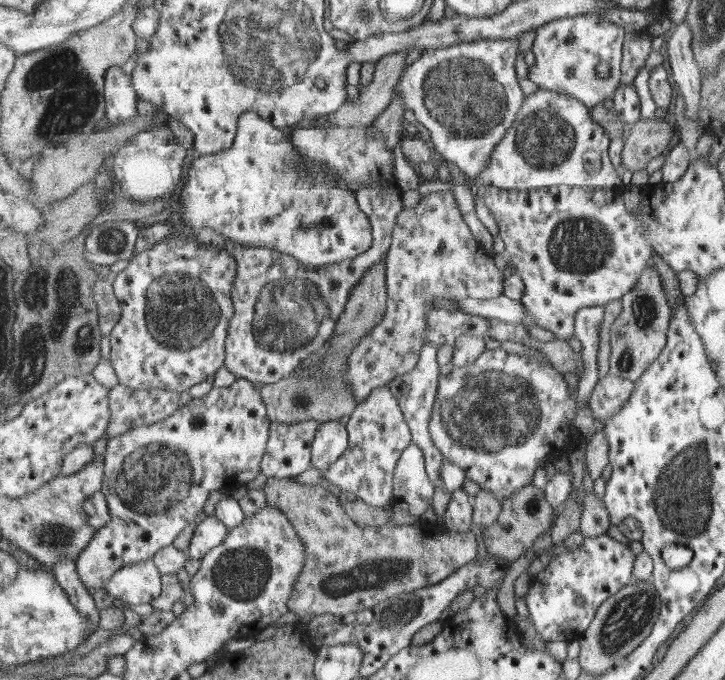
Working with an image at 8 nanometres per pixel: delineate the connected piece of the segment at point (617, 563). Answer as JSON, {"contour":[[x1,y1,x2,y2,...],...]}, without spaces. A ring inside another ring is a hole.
{"contour":[[606,534,586,538,581,546,555,556,553,565,532,577,526,598,537,632,545,641,579,641,596,618,599,607,633,581,635,561,637,554,631,552,628,544,613,540]]}

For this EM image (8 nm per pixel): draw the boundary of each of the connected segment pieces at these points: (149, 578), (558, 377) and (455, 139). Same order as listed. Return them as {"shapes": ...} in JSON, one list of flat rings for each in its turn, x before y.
{"shapes":[[[153,560,141,561,138,566,127,566,117,571,105,584,104,590,124,604,152,604,162,593,162,575]],[[501,347,495,349,486,350,479,358,469,365,454,366,448,375,439,377,439,386,437,386,437,399,433,406,432,418,430,423,430,434,433,437,433,442,437,449,453,463,457,463,461,469,465,470,465,474,468,478,471,478,477,483,481,490,486,492,495,493,499,500,510,497,515,491,529,485,532,482,533,474,538,468,545,468,546,464,557,455,561,454,567,456,573,450,573,445,578,444,579,440,583,438,581,432,576,428,574,419,576,418,576,403,578,398,578,387,569,394,569,384,565,383,563,375,556,373,557,371,551,364,543,363,541,360,531,359,527,356,519,356,518,354,512,354,503,350]],[[519,36,509,40,482,38,448,48,423,50,420,58,406,67,395,88,404,106,412,110,427,132,430,142,466,175,466,183,474,182,483,170,487,170,491,152,504,140,525,102,525,92,521,90,515,68,520,53,518,44]]]}

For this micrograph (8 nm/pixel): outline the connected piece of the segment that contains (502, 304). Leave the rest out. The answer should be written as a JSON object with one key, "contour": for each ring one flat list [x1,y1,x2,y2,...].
{"contour":[[497,296,489,300,478,298,453,299,457,302,460,312,469,316,483,316,491,319,503,319,508,323,525,324,527,312,521,300,511,300,509,296]]}

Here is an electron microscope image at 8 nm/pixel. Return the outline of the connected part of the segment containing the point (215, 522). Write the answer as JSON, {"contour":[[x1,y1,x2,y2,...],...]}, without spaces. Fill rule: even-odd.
{"contour":[[215,514,209,515,199,522,190,546,190,557,201,561,201,558,207,555,209,551,225,542,230,530,222,521]]}

